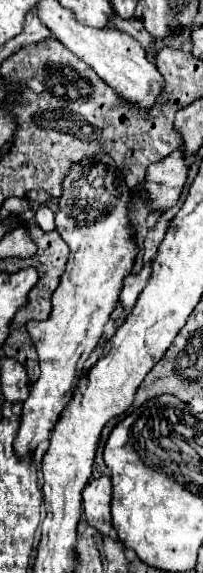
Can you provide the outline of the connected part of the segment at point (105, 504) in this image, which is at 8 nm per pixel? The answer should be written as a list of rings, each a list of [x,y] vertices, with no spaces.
[[[101,476],[99,480],[91,480],[83,490],[83,512],[87,516],[89,526],[99,530],[101,534],[111,534],[111,480],[109,476]]]

